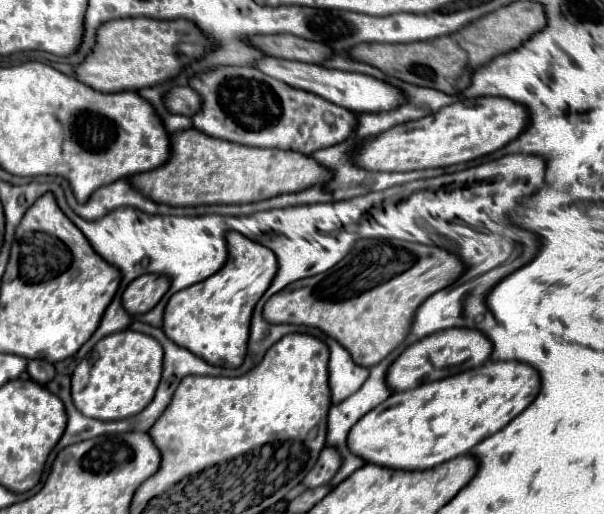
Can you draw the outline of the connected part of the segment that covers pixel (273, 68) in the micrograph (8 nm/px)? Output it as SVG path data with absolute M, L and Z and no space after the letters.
M265 56L261 62L255 62L255 68L293 86L299 90L307 90L311 94L317 94L337 106L343 106L355 114L359 112L383 112L383 110L393 110L403 102L403 96L397 88L375 80L365 74L351 74L351 72L341 72L341 70L329 70L317 64L307 64L307 62L297 62L297 60L283 60L283 58L271 58Z

